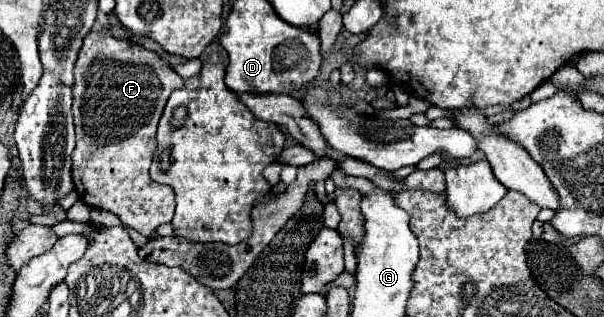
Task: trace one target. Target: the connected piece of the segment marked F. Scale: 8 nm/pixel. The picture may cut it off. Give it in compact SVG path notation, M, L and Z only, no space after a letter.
M109 28L89 32L83 40L83 48L75 64L73 84L73 120L77 134L77 148L73 150L73 182L85 204L117 214L125 226L135 228L143 236L149 236L157 226L171 222L175 212L173 188L153 182L149 178L149 166L153 150L157 148L157 122L169 94L181 86L183 78L161 56L129 40L109 36Z

